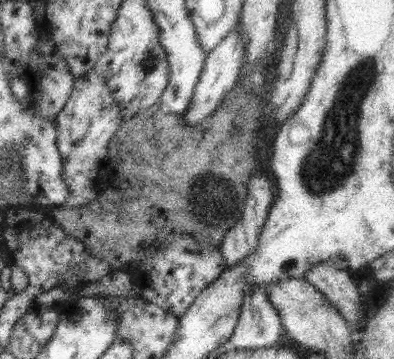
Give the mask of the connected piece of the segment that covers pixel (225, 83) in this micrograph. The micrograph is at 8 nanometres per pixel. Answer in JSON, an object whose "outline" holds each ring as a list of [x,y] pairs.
{"outline":[[[240,25],[228,33],[228,36],[222,40],[214,49],[207,53],[203,70],[200,72],[194,97],[190,103],[189,112],[186,113],[184,120],[190,128],[198,127],[203,121],[207,120],[224,102],[230,90],[237,85],[241,77],[241,67],[245,60],[244,40],[242,40],[242,30]]]}

